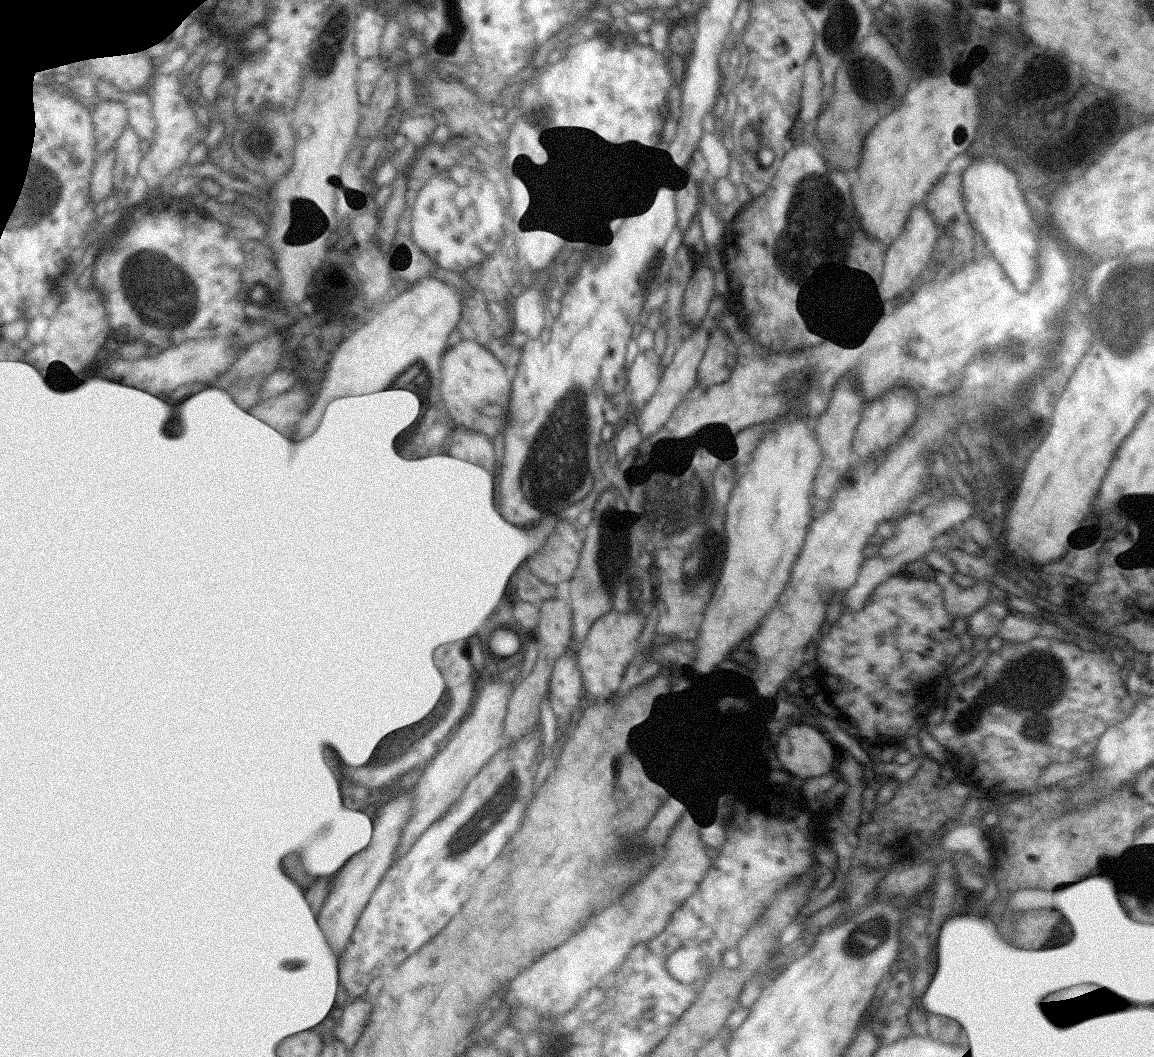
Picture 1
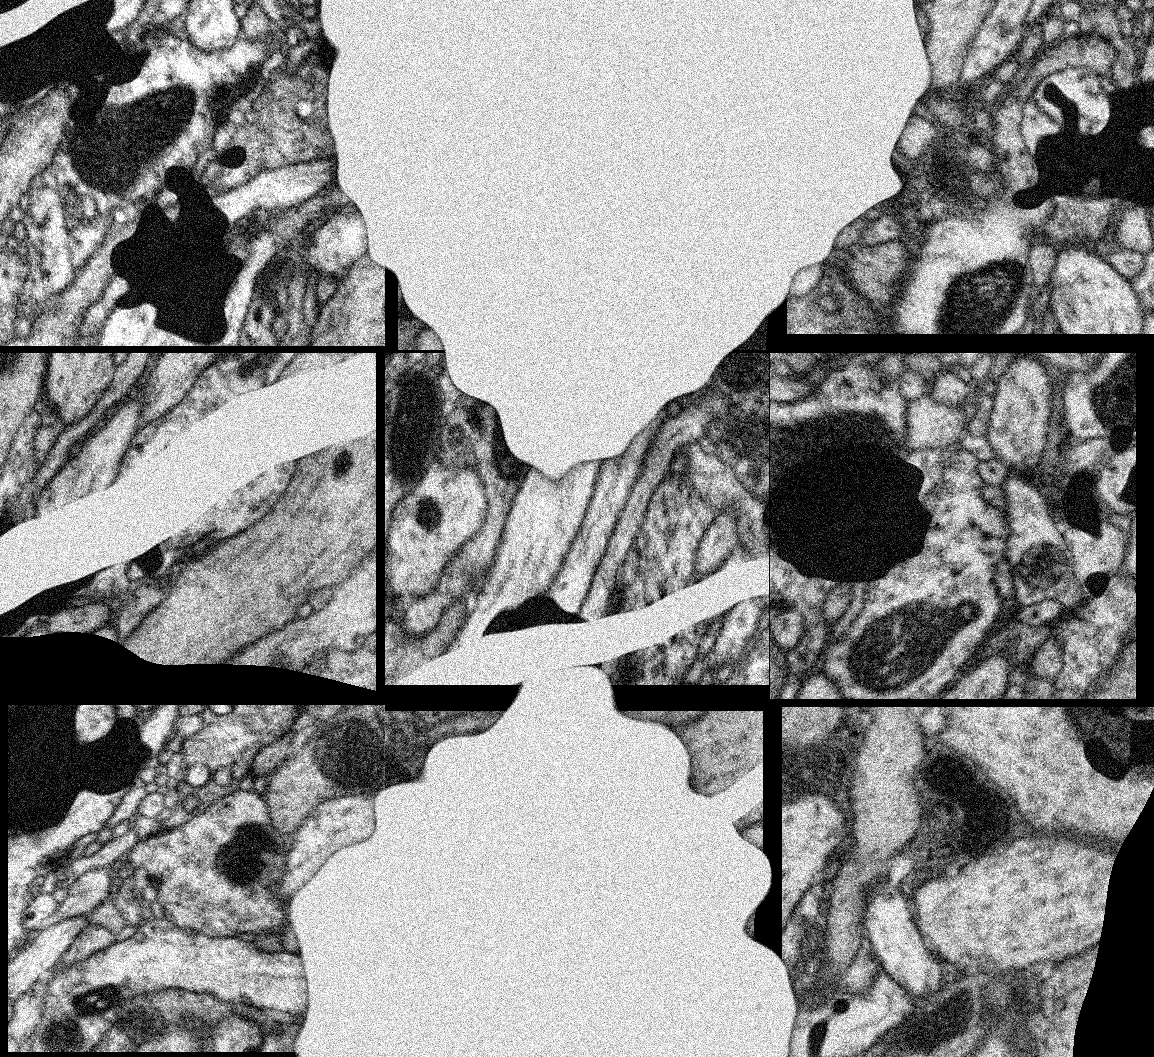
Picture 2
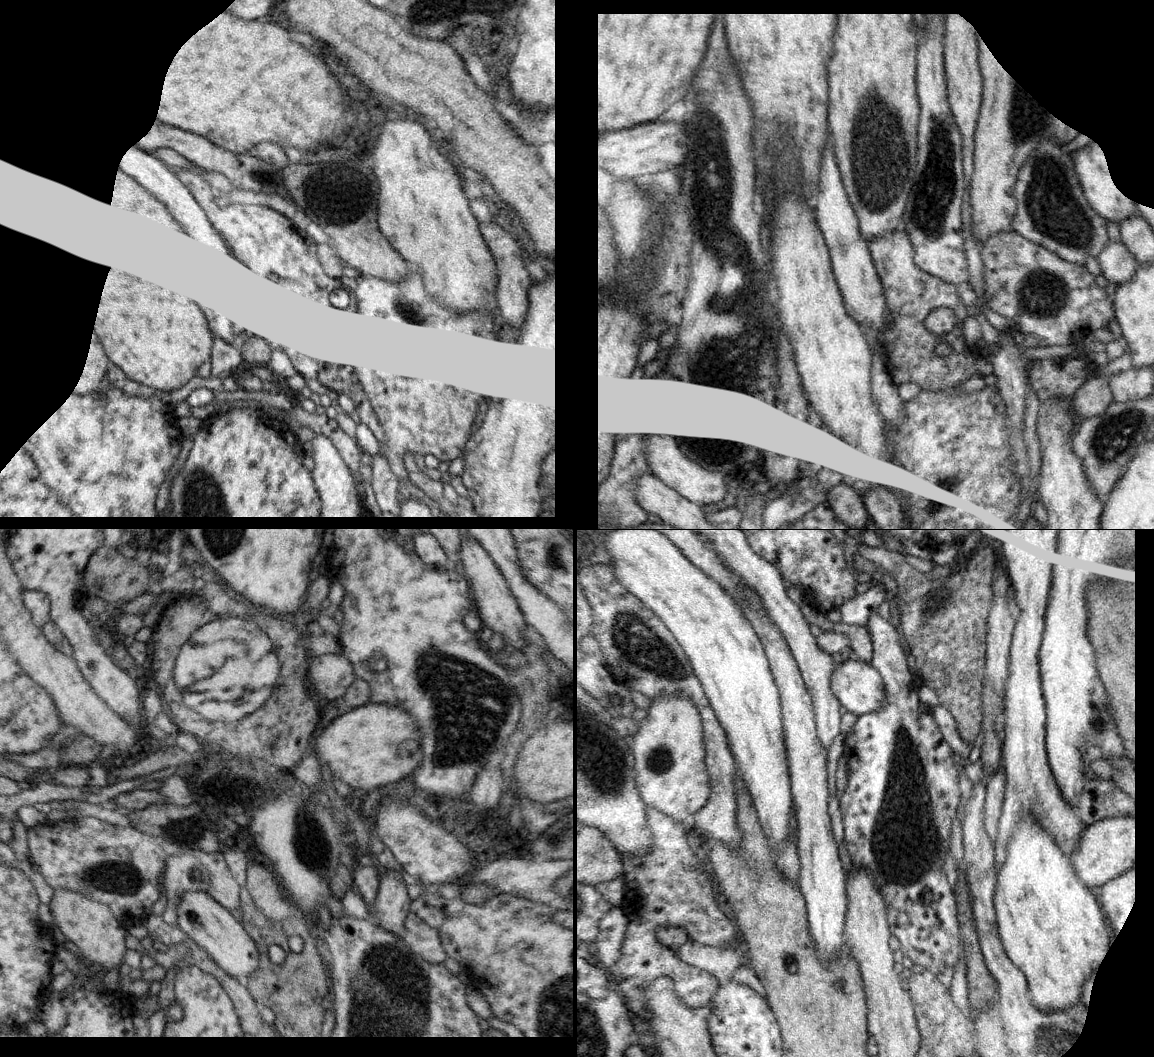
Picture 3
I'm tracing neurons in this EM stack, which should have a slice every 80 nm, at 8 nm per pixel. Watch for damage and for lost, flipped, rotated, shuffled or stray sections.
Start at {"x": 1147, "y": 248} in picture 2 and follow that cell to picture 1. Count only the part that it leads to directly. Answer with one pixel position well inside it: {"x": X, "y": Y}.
{"x": 530, "y": 317}

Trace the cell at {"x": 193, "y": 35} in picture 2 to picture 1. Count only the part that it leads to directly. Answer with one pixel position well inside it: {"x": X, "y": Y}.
{"x": 804, "y": 752}

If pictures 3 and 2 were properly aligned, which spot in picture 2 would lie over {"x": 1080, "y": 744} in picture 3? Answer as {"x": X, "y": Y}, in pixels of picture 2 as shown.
{"x": 288, "y": 294}

